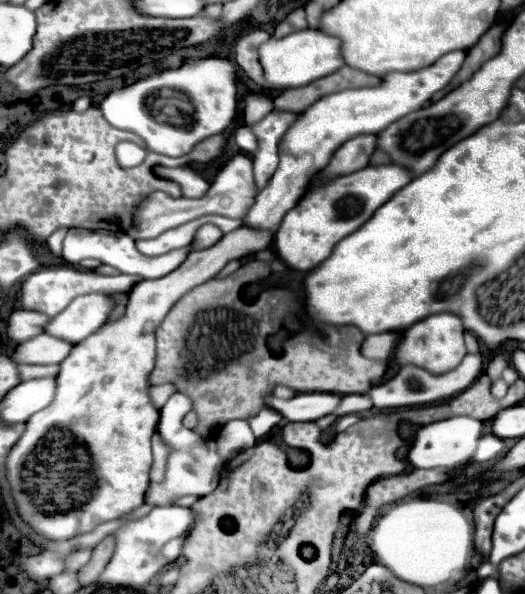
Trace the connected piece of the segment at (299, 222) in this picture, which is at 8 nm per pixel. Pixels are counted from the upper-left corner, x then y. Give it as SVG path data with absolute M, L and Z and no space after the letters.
M388 164L368 166L348 176L330 180L322 186L310 188L300 198L300 202L284 216L274 236L278 256L290 268L308 272L310 268L314 268L314 264L320 264L328 258L336 242L360 228L374 214L374 210L380 208L380 204L384 204L394 192L398 192L410 180L412 176L408 176L408 172L404 172L402 168L392 168L392 164Z

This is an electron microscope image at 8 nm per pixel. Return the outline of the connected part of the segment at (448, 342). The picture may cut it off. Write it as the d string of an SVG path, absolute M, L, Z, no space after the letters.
M444 312L444 314L428 316L420 322L416 322L412 328L408 328L402 334L402 338L394 350L394 360L398 362L398 366L414 364L418 368L424 368L430 374L436 374L436 376L446 374L452 368L456 368L462 362L462 358L466 356L464 332L460 318L456 314Z

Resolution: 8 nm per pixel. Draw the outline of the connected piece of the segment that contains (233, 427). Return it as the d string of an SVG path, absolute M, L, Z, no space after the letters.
M246 420L228 422L220 430L220 436L216 438L216 448L218 448L218 454L224 458L224 462L230 462L240 452L252 448L254 444L256 444L256 438Z

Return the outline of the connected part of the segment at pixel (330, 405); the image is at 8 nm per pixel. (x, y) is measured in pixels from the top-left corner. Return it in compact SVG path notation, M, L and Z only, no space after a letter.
M312 392L312 394L296 394L292 400L280 400L272 396L268 400L268 406L280 412L288 422L308 422L334 412L340 402L342 402L340 394Z

